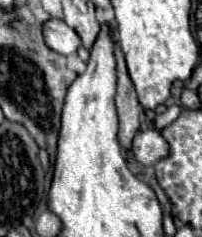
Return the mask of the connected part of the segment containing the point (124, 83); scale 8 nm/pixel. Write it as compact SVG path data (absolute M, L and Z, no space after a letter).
M114 40L114 56L116 56L116 76L118 76L118 94L116 94L116 108L118 108L118 118L120 118L120 132L118 132L118 140L120 146L130 150L132 146L132 138L140 128L140 102L136 98L136 90L134 84L128 76L126 70L126 62L124 62L124 54L120 44Z

